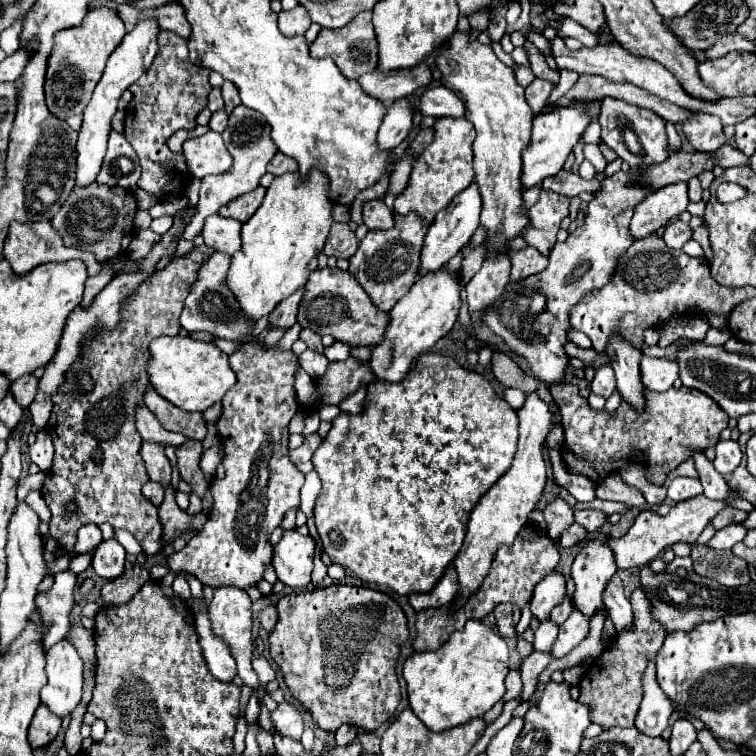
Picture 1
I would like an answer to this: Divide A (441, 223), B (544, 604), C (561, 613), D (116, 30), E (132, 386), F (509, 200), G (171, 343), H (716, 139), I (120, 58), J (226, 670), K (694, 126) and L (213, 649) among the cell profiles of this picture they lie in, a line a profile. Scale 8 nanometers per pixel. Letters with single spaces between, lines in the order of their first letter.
A
B
C
D
E
F
G
H K
I
J L

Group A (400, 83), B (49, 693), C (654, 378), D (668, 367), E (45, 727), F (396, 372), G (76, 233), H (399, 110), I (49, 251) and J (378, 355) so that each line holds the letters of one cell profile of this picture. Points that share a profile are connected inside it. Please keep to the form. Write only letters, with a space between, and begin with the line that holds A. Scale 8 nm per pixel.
A
B
C D
E
F J
G
H
I

